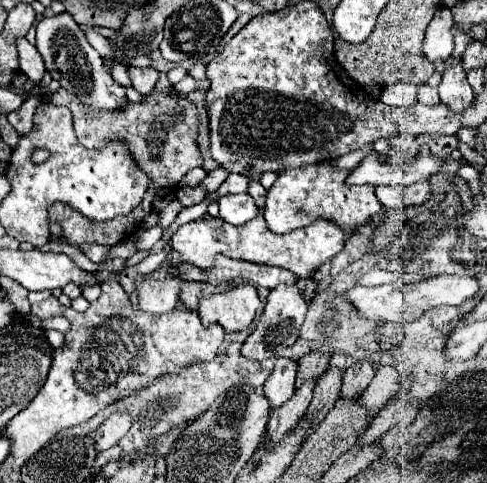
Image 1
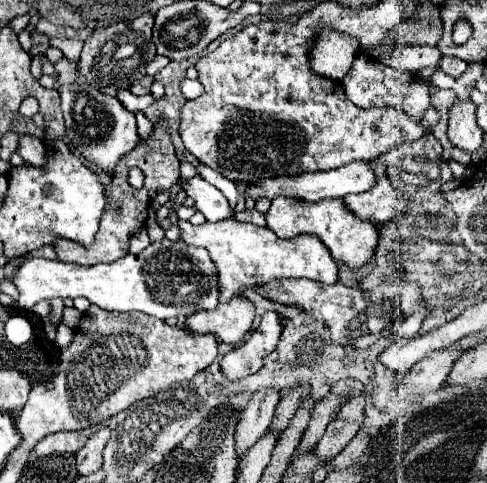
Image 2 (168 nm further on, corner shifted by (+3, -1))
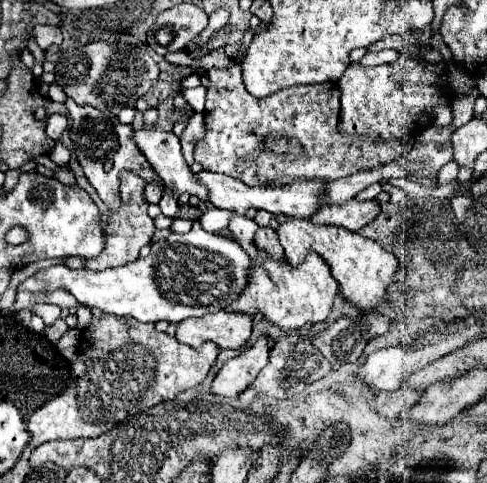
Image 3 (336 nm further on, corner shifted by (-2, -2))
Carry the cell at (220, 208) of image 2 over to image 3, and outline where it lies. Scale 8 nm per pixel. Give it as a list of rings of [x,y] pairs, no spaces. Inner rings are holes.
[[[135,129],[131,135],[133,143],[137,145],[137,149],[145,155],[145,159],[149,161],[149,165],[153,167],[153,171],[157,171],[157,175],[161,175],[163,183],[169,187],[169,195],[163,195],[163,199],[159,201],[161,207],[161,215],[165,217],[176,218],[177,214],[177,195],[189,191],[191,195],[197,195],[201,201],[209,201],[205,195],[205,187],[201,187],[201,183],[197,183],[197,179],[193,179],[193,173],[189,169],[189,165],[185,163],[183,155],[181,155],[181,147],[179,147],[179,139],[175,133],[165,133],[165,131],[153,131],[153,129]]]

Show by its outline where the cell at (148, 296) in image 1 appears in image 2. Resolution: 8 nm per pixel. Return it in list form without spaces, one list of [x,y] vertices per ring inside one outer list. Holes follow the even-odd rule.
[[[180,240],[152,242],[140,254],[126,254],[110,264],[76,266],[62,260],[28,258],[16,270],[12,282],[20,298],[18,306],[30,310],[38,300],[48,298],[76,298],[84,296],[104,310],[116,312],[144,312],[154,318],[188,318],[194,310],[214,310],[218,306],[216,268],[208,250],[184,246]]]

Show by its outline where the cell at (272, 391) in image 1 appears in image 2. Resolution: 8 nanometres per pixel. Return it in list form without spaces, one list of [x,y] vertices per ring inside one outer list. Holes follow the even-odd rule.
[[[276,388],[258,390],[248,406],[242,410],[242,418],[236,430],[236,448],[238,454],[244,454],[256,440],[266,432],[274,418],[274,410],[280,402],[280,392]]]

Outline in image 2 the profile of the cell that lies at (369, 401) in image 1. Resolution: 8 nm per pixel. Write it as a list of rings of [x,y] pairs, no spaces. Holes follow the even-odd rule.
[[[366,394],[350,398],[344,404],[344,408],[328,424],[324,436],[316,444],[316,454],[320,456],[320,460],[334,458],[356,436],[356,432],[362,428],[364,422],[364,406],[366,406]]]

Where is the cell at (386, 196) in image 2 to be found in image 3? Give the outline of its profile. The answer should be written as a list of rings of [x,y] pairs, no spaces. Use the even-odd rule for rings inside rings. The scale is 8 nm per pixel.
[[[347,201],[345,205],[325,205],[317,213],[311,215],[311,223],[317,225],[333,225],[343,227],[347,231],[359,231],[369,221],[379,215],[381,207],[377,201]]]

